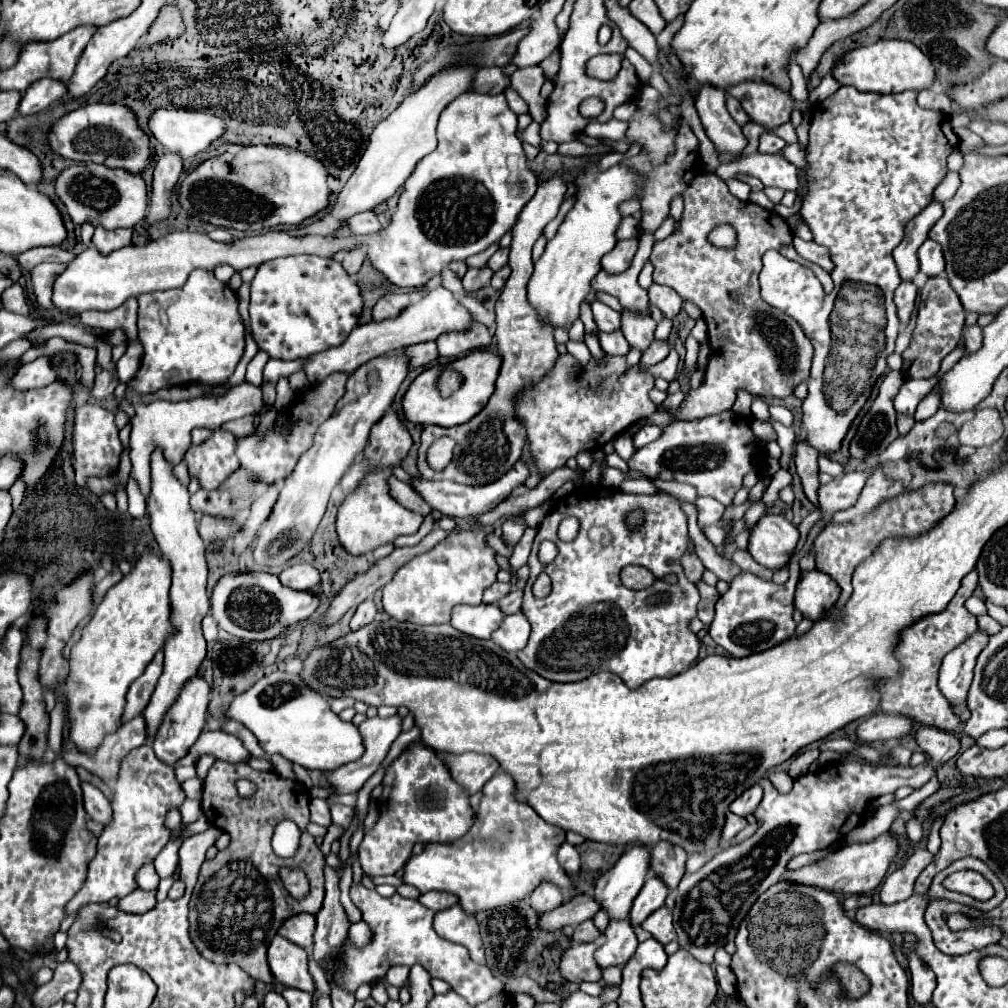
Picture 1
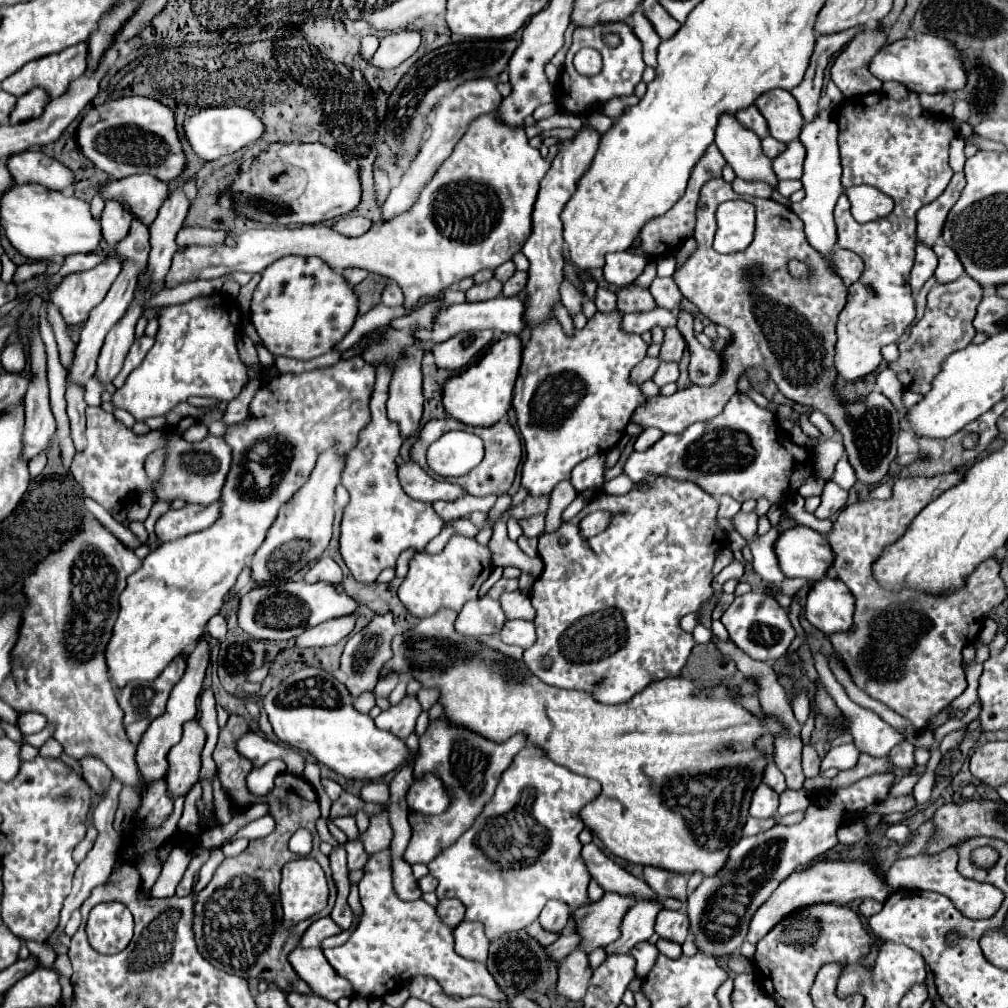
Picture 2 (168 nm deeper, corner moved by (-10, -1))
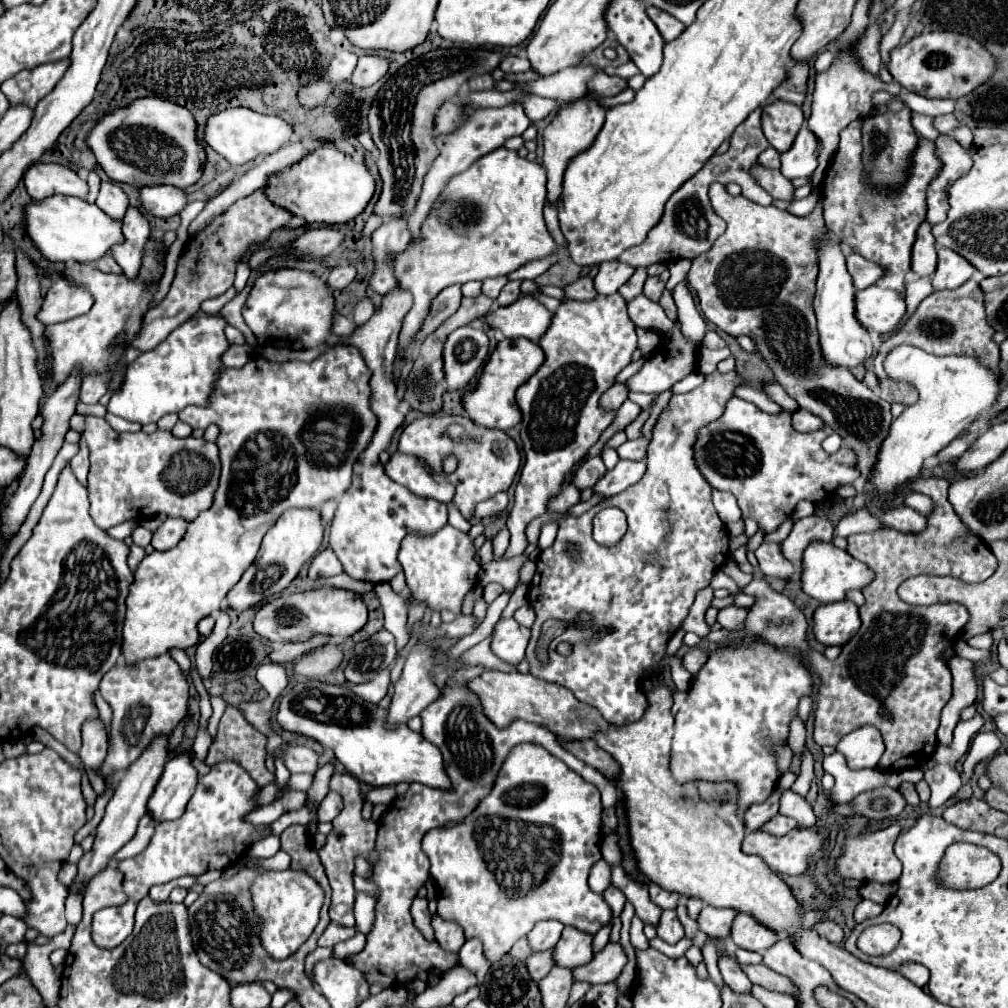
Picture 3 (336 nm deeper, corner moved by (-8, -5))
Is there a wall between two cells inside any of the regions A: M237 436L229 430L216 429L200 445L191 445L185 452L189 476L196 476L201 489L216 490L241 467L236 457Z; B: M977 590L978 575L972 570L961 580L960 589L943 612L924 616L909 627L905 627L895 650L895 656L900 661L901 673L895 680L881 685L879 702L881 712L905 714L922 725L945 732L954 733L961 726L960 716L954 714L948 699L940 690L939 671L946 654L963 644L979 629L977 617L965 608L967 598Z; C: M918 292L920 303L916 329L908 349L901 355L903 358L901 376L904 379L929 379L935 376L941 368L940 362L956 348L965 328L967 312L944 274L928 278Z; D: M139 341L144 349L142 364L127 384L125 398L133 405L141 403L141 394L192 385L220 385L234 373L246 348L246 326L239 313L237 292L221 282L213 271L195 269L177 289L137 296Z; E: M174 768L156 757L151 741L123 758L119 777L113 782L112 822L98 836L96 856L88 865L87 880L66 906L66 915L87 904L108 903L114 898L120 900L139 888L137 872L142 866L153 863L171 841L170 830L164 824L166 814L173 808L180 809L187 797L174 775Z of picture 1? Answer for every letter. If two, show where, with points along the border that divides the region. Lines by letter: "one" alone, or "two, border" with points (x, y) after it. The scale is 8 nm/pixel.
A: one
B: one
C: one
D: one
E: one

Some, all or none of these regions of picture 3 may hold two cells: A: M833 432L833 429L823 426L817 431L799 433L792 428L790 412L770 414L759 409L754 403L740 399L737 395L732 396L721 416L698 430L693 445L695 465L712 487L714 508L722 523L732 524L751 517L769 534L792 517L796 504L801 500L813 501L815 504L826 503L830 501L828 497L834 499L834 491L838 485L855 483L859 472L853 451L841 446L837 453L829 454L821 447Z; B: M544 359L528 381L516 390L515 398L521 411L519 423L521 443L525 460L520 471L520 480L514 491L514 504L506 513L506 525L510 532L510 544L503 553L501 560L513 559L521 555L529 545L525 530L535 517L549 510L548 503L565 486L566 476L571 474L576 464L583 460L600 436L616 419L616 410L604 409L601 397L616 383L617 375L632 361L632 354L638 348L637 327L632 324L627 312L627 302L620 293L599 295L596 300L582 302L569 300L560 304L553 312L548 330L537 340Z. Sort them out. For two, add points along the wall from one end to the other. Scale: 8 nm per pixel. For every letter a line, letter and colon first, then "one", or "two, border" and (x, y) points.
A: two, border (713, 490), (731, 492), (743, 517)
B: one

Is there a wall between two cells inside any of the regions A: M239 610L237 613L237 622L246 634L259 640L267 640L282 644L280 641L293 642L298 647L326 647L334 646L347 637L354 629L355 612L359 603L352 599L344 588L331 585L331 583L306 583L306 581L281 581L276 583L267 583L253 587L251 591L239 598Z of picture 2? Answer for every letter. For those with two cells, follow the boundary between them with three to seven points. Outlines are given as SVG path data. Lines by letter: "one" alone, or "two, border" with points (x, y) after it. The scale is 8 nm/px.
A: two, border (354, 614), (330, 618), (311, 626), (293, 642)

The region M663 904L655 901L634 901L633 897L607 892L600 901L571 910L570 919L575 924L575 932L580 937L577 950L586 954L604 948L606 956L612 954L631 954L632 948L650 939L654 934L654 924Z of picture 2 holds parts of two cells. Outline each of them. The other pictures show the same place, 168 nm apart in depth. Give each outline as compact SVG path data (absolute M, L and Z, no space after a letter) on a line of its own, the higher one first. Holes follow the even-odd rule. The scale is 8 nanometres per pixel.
M607 892L600 901L571 910L574 931L581 939L577 950L591 954L613 943L620 937L620 924L633 902L633 897Z
M659 900L634 901L620 924L620 937L615 938L613 943L604 947L606 956L631 954L636 944L650 939L650 936L654 934L656 916L662 908L663 904Z

